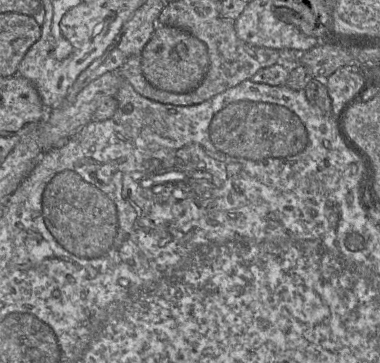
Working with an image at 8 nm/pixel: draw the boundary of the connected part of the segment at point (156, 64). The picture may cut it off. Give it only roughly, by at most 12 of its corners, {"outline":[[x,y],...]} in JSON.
{"outline":[[158,26],[142,54],[154,87],[196,89],[209,69],[206,45]]}

